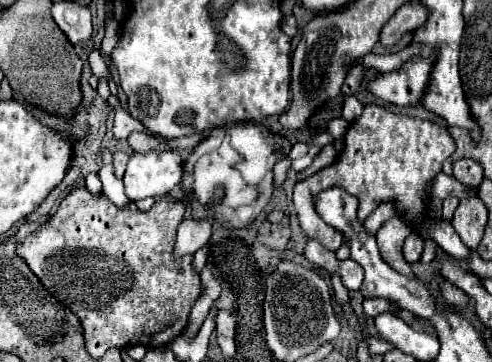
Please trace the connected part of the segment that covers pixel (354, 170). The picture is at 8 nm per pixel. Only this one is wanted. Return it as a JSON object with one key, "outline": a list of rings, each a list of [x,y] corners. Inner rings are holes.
{"outline":[[[377,103],[365,105],[363,115],[355,121],[355,127],[353,123],[349,125],[343,141],[343,151],[337,155],[335,163],[295,185],[293,205],[301,231],[309,239],[317,239],[329,251],[337,251],[343,245],[345,235],[335,227],[329,227],[313,209],[313,199],[331,187],[341,187],[359,201],[359,223],[363,223],[379,205],[391,203],[397,215],[415,231],[415,225],[423,225],[429,217],[429,187],[433,179],[443,171],[443,161],[455,149],[457,145],[447,133],[447,127],[393,113]]]}

